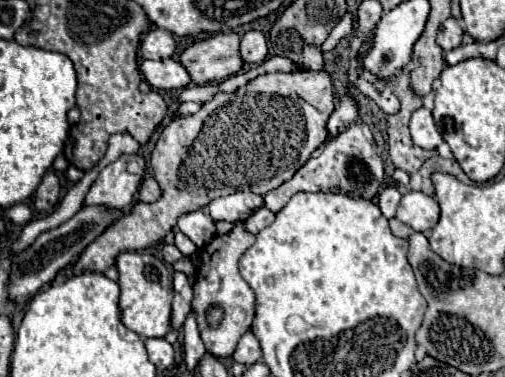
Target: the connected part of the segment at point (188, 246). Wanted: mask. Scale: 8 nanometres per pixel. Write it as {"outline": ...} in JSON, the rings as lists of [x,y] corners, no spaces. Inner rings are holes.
{"outline":[[[175,228],[175,246],[183,252],[183,256],[191,256],[197,250],[195,244],[187,236],[183,236],[183,232],[179,232],[179,228]]]}

